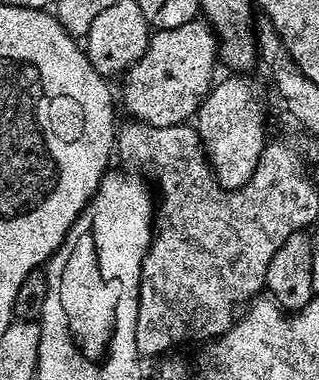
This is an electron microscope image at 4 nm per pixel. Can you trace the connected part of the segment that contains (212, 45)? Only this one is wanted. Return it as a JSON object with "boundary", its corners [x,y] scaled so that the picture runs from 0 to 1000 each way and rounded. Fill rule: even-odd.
{"boundary":[[[611,50],[564,61],[549,76],[492,79],[473,95],[458,142],[379,205],[379,284],[386,276],[417,316],[451,318],[476,334],[586,326],[674,221],[671,168],[680,174],[687,161],[683,97],[655,55]]]}

